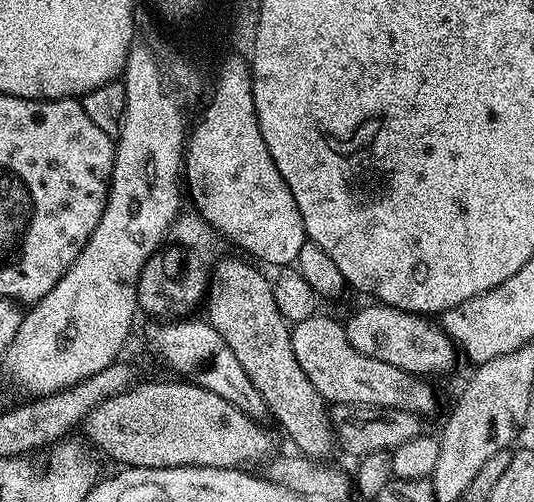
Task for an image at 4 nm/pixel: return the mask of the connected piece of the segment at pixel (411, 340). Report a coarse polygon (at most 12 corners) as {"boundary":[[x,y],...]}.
{"boundary":[[368,303],[346,321],[353,350],[447,372],[455,343],[434,319]]}

